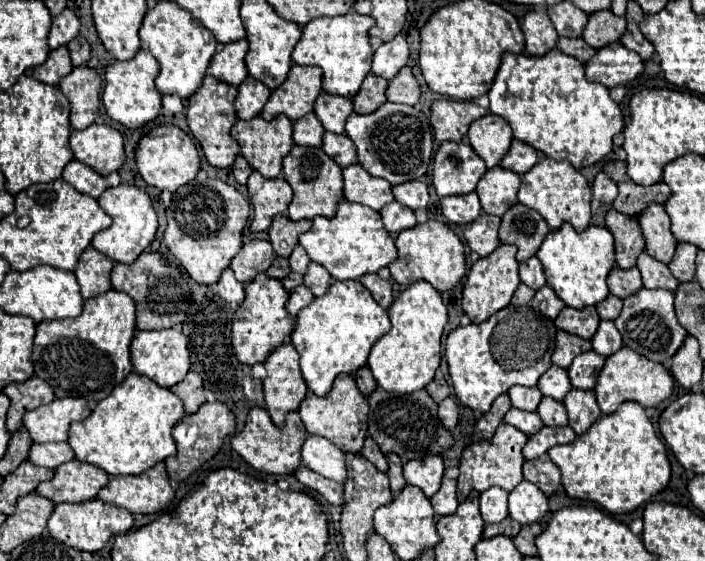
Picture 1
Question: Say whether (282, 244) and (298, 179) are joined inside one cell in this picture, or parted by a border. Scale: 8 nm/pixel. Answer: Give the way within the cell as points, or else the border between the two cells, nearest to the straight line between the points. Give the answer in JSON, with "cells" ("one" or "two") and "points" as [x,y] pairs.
{"cells":"two","points":[[287,214],[289,215],[289,218],[291,220],[294,220],[295,222],[298,222],[302,219],[309,219],[312,221]]}

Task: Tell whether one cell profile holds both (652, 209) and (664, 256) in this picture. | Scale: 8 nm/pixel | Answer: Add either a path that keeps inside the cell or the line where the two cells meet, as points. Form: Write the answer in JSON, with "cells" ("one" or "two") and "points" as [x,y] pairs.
{"cells":"one","points":[[658,217],[658,228],[666,246]]}

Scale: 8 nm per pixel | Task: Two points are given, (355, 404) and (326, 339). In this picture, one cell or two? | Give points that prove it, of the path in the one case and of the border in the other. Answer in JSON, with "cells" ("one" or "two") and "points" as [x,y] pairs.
{"cells":"two","points":[[308,391],[314,392],[317,396],[326,396],[338,375],[342,373],[352,375]]}

